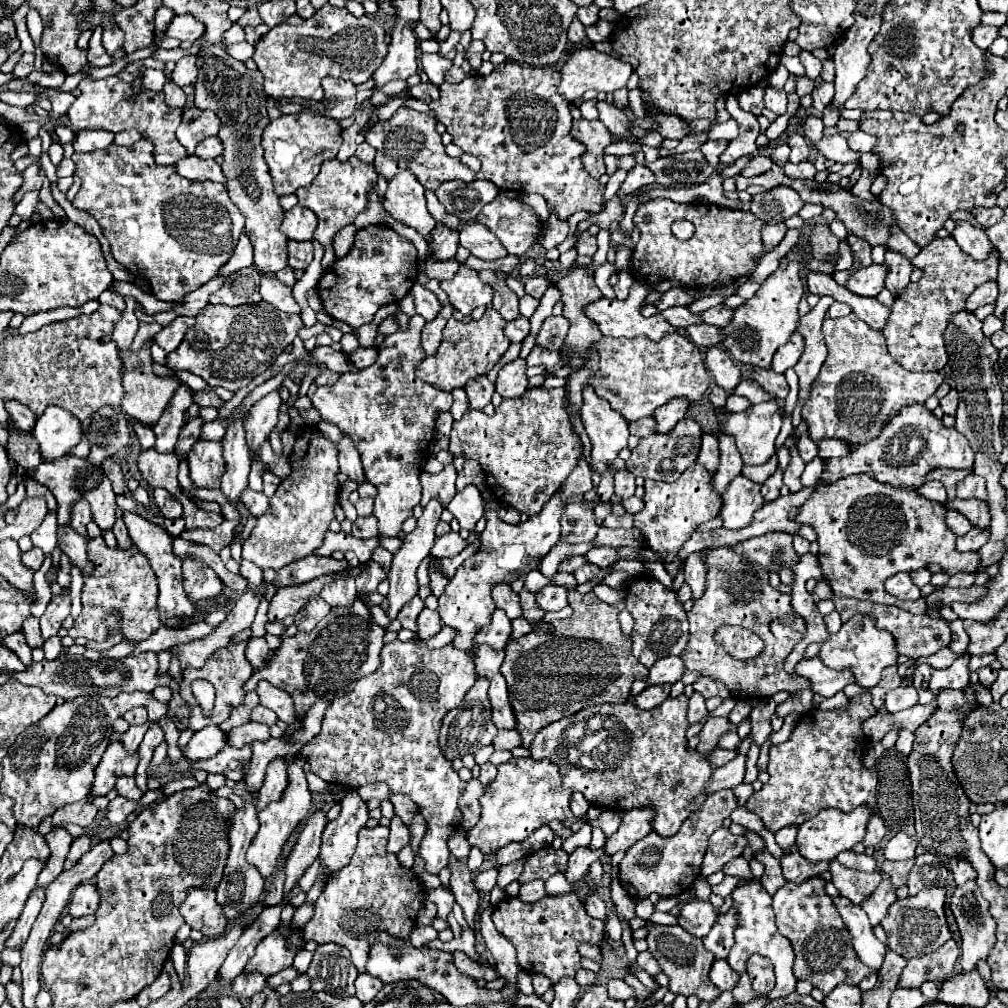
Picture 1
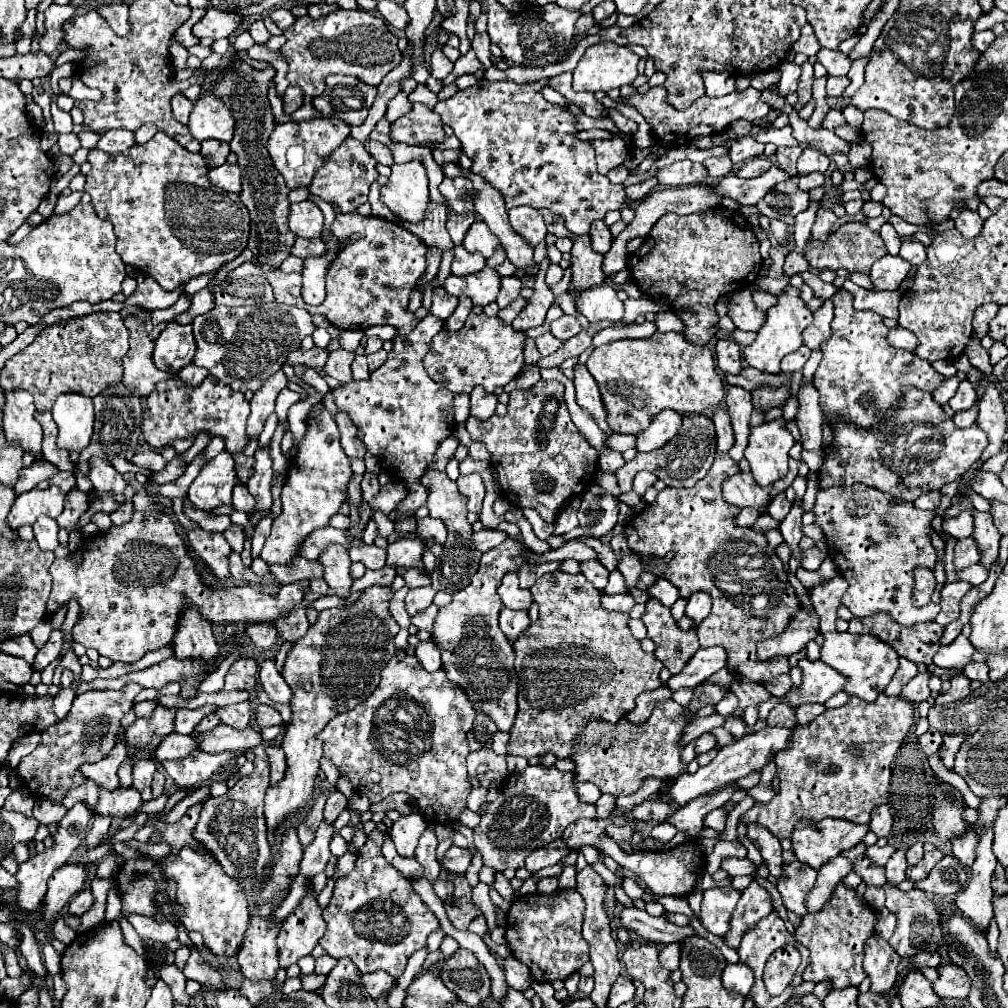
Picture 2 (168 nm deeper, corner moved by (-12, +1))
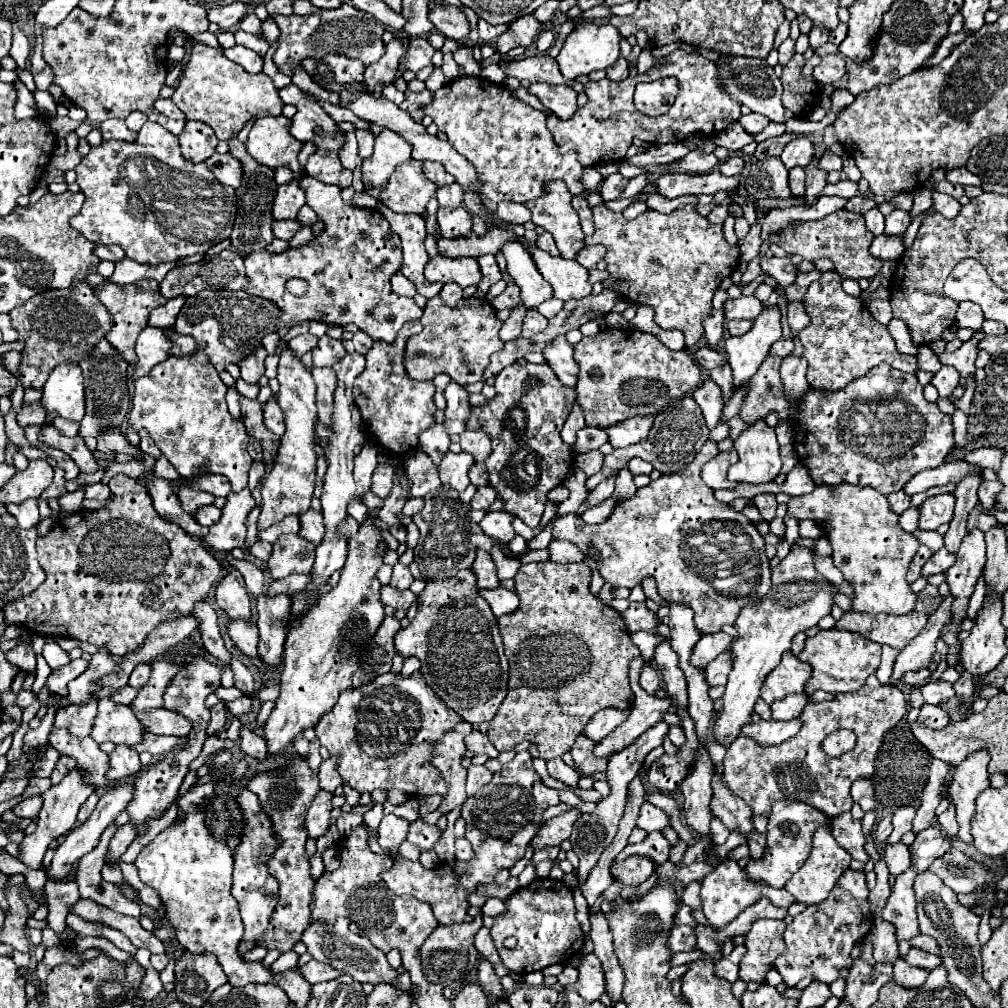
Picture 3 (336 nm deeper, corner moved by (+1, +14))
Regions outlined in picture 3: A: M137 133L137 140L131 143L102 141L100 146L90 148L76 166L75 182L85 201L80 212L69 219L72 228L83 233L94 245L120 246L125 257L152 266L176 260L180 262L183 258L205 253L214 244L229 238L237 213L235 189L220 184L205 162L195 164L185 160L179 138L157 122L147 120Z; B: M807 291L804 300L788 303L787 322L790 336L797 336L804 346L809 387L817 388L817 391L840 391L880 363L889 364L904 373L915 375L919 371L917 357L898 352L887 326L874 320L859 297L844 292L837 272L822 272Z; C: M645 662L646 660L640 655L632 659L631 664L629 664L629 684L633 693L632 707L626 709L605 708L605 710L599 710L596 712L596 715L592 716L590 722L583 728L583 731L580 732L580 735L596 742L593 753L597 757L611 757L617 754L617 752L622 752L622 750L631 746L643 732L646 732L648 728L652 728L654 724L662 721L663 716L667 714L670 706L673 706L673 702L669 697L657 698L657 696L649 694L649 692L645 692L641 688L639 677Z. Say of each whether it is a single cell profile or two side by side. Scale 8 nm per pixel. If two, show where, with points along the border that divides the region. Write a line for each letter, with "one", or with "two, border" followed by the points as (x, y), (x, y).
A: one
B: two, border (800, 301), (803, 303), (803, 308), (809, 317), (809, 322), (797, 336)
C: two, border (631, 708), (627, 717), (596, 743)

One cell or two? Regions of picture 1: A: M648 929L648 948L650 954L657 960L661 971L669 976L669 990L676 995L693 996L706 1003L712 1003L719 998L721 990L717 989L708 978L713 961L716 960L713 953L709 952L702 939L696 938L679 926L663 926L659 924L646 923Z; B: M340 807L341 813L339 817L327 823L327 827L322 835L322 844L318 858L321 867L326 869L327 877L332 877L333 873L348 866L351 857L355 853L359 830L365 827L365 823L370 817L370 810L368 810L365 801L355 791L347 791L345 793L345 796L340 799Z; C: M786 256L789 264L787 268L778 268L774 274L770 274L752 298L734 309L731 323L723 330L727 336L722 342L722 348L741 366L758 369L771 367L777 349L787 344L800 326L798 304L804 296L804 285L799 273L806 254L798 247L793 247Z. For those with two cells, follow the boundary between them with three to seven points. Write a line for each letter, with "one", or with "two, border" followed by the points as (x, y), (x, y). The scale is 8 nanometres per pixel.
A: one
B: one
C: one

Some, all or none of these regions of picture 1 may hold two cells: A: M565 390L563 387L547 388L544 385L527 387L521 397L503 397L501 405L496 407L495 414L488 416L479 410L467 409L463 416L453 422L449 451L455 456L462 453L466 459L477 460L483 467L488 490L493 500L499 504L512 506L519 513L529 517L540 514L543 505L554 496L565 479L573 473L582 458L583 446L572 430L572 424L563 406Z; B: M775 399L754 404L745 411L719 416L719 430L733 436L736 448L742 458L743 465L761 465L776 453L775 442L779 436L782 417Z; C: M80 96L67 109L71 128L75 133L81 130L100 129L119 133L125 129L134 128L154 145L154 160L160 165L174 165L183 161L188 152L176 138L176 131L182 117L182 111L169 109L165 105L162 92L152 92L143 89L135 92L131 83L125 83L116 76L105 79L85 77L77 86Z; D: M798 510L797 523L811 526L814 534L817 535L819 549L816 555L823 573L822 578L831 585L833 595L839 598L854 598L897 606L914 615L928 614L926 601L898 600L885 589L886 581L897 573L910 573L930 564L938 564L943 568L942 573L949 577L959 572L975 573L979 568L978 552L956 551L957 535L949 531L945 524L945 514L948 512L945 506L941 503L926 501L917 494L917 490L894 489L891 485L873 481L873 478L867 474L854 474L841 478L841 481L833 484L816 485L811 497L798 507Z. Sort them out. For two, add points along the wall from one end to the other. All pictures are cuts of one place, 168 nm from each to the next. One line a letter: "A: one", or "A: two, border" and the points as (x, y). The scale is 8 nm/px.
A: one
B: one
C: one
D: one

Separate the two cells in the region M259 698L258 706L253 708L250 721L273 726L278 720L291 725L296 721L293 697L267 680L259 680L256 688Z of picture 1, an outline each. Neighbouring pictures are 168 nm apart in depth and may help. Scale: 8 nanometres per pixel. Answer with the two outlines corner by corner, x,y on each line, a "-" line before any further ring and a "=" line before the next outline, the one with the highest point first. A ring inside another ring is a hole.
259,680
256,689
261,706
273,710
278,720
288,725
296,721
293,697
289,693
282,691
281,687
273,686
267,680
=
259,703
258,706
253,708
250,714
250,721
273,726
277,723
278,719
277,714
273,710
269,710
269,708
265,708
265,706
261,706
261,703

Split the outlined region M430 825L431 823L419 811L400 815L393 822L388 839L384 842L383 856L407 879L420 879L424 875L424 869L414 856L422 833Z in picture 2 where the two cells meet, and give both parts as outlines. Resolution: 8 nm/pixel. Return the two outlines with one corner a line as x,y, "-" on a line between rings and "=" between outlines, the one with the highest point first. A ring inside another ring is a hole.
419,811
409,815
400,815
393,822
388,833
388,838
395,845
396,853
402,858
415,856
418,841
430,825
431,823
=
389,838
384,842
382,848
383,856
392,867
398,869
407,879
420,879
424,875
424,869
421,868
420,863
413,857
402,858
396,853
396,848
392,840

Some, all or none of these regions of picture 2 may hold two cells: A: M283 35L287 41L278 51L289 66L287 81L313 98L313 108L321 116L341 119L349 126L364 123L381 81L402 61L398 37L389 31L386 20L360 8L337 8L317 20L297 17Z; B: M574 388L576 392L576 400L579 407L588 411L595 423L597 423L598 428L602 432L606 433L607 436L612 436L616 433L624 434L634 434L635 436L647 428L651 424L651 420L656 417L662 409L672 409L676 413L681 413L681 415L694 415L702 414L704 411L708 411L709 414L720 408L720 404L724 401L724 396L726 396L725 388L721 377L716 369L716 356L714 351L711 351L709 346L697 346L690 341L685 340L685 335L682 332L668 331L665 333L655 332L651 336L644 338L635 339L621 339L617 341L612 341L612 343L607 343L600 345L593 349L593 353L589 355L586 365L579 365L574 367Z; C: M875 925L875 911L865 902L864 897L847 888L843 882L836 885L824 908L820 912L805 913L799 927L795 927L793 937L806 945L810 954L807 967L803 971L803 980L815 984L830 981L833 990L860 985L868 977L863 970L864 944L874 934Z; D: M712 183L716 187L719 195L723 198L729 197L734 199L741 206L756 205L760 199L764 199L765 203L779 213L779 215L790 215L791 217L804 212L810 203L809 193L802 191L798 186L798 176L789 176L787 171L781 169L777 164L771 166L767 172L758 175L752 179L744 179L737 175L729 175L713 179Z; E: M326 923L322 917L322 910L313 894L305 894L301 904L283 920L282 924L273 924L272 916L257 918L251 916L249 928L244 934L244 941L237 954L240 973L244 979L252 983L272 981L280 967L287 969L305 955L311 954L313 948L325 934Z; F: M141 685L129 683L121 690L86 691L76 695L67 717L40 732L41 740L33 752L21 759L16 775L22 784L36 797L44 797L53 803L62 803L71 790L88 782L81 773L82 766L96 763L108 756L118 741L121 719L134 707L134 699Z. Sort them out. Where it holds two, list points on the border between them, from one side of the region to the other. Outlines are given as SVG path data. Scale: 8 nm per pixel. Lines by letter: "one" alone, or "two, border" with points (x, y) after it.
A: two, border (377, 86), (370, 85), (356, 76), (336, 73), (324, 80), (322, 92), (313, 98)
B: two, border (586, 365), (600, 392), (600, 397), (605, 407), (605, 420), (614, 433)
C: one
D: two, border (790, 178), (779, 181), (764, 198)
E: two, border (282, 924), (278, 930), (276, 940), (277, 959), (280, 966)
F: one

